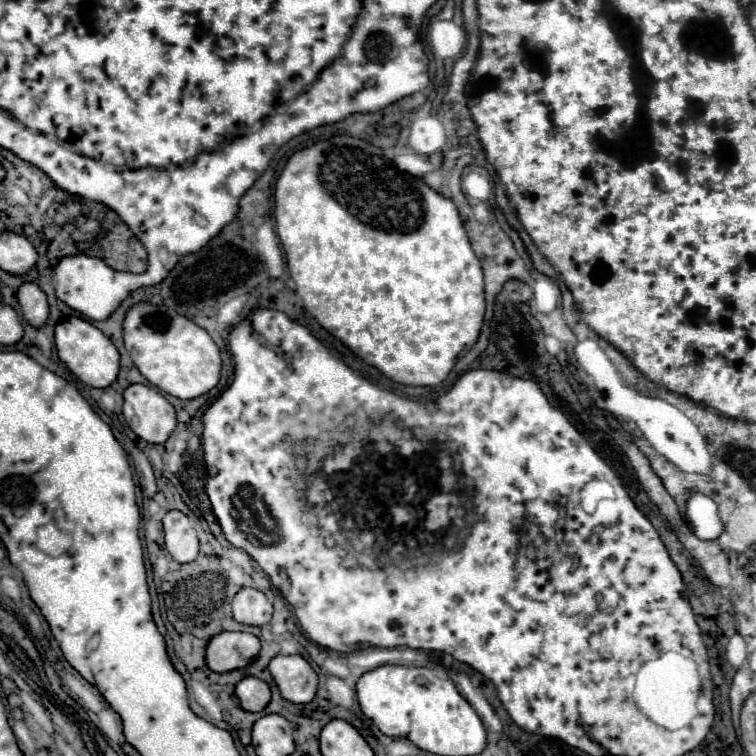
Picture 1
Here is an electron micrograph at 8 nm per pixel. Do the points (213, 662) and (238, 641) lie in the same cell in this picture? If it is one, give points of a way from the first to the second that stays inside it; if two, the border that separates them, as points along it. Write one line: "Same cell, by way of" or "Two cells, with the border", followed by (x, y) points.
Same cell, by way of (228, 650)

